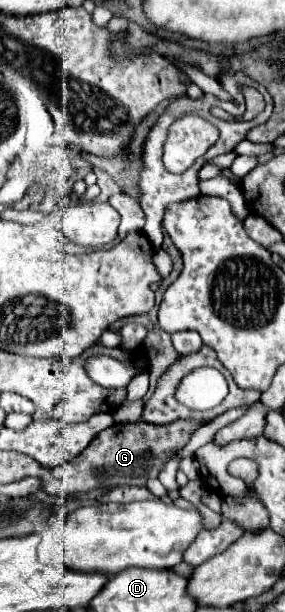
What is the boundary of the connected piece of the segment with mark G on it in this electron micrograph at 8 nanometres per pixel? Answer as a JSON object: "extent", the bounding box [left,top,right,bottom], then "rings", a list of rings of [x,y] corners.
{"extent":[38,420,198,496],"rings":[[[182,420],[182,422],[174,422],[174,424],[166,424],[166,426],[150,426],[146,422],[134,422],[134,424],[114,424],[106,430],[102,430],[88,446],[84,452],[80,452],[76,458],[72,458],[70,462],[58,466],[58,468],[38,468],[38,480],[42,482],[42,490],[46,490],[48,494],[56,494],[62,496],[66,492],[88,492],[88,490],[108,490],[112,486],[118,484],[128,484],[128,486],[144,486],[148,478],[156,478],[160,466],[180,448],[186,446],[186,442],[190,440],[190,436],[194,434],[194,430],[198,428],[198,424],[194,424],[192,420]]]}

